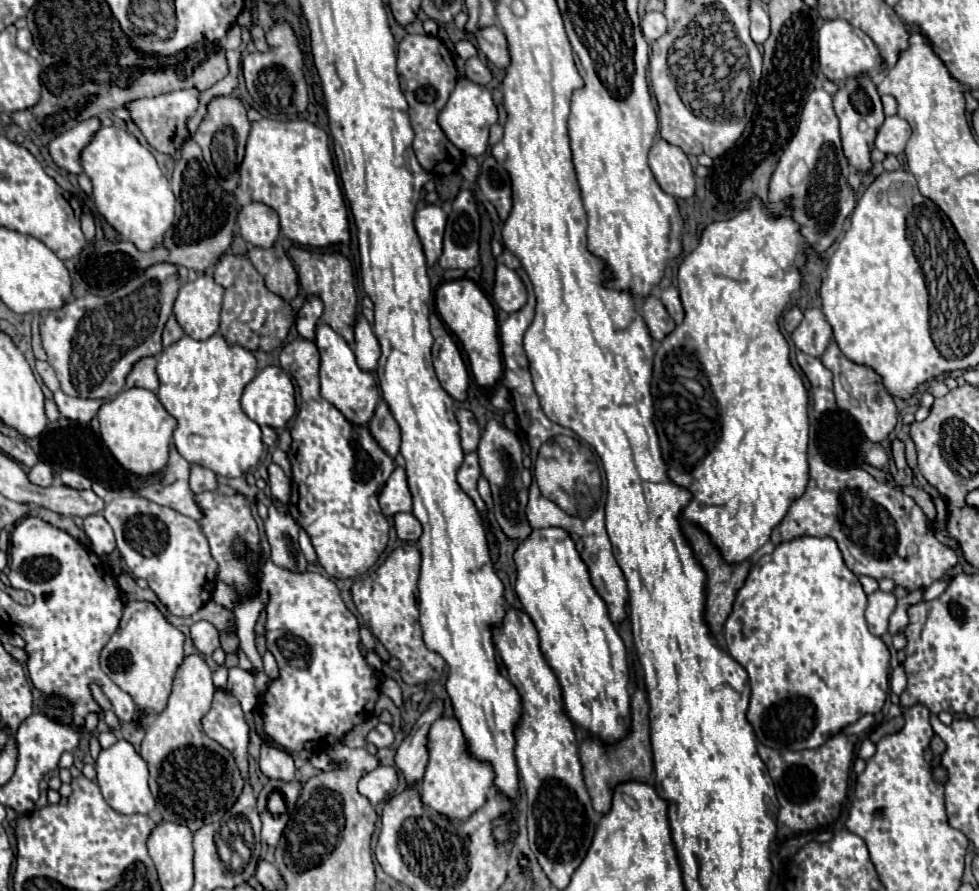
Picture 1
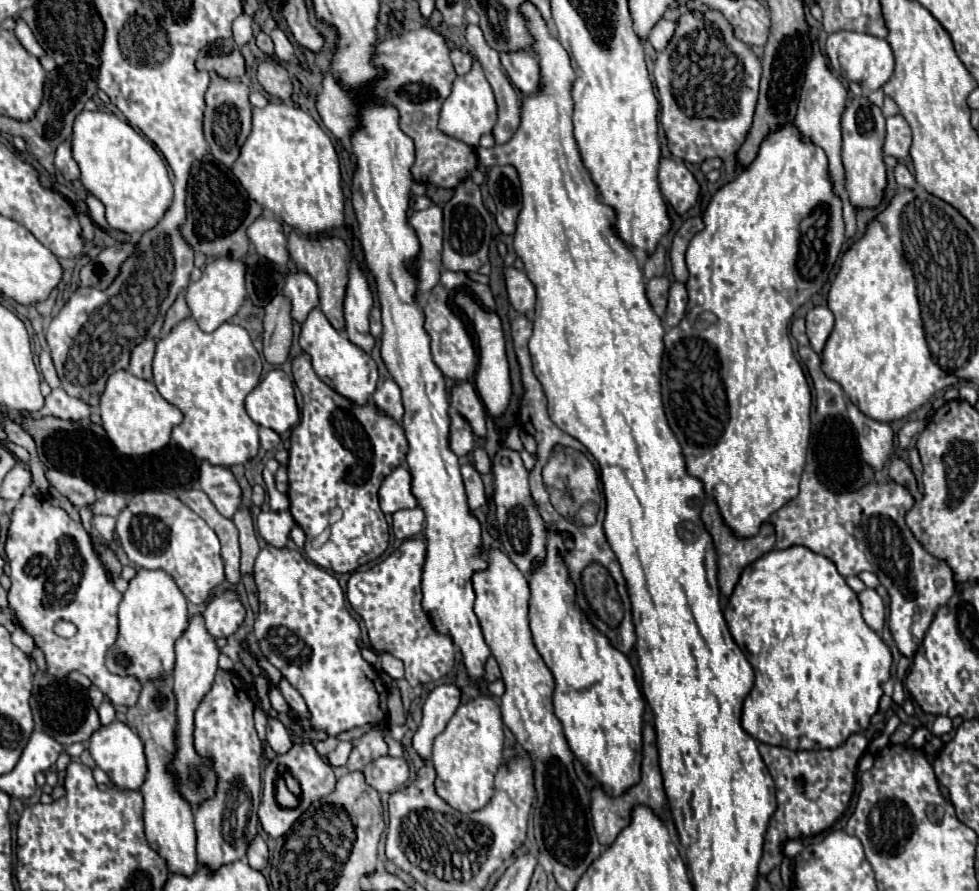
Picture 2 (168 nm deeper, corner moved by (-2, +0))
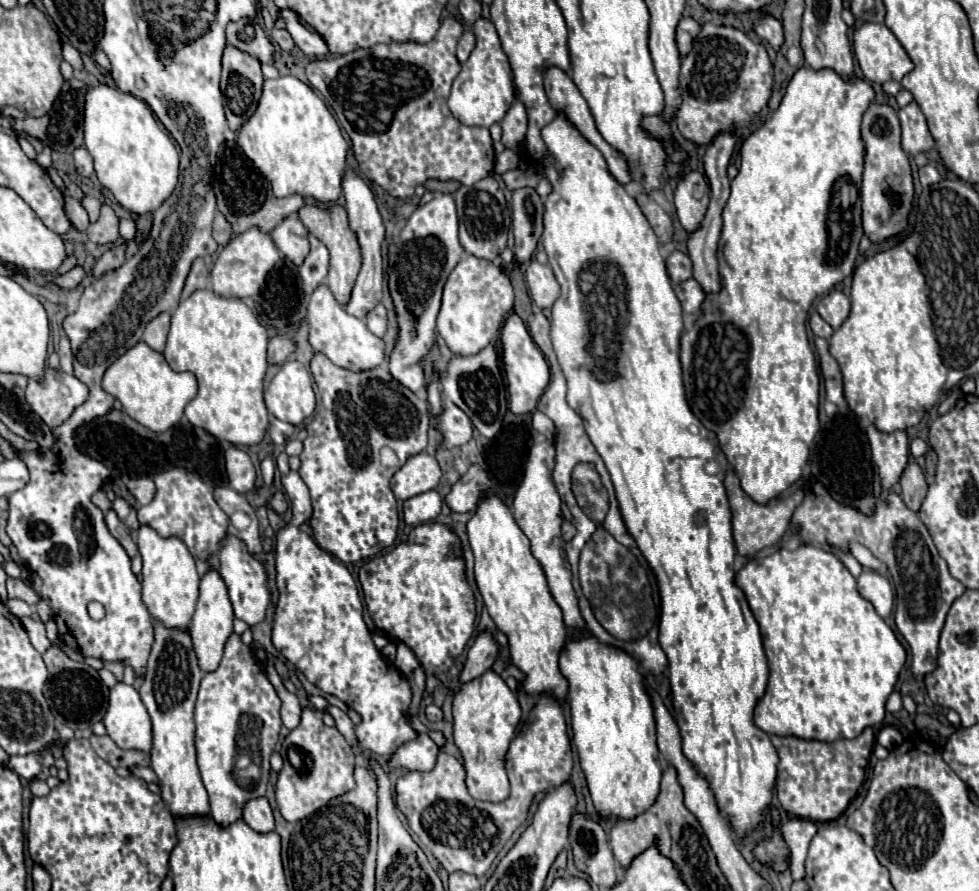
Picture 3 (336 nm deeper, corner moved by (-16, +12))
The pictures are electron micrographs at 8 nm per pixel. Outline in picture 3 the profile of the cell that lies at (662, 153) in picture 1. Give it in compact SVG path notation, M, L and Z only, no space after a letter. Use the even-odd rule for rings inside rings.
M692 170L680 178L674 192L674 200L676 200L678 218L688 232L696 230L700 220L704 218L704 212L708 208L708 198L710 198L710 188L704 174Z

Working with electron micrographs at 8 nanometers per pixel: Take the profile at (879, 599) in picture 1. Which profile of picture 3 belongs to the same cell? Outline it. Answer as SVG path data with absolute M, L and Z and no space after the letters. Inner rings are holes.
M864 570L856 582L858 582L858 592L874 604L876 612L882 618L888 618L894 606L894 592L892 592L890 582L872 570Z

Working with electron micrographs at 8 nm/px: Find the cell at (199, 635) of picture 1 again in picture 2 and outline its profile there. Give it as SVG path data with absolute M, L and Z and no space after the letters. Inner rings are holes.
M224 590L214 594L204 610L206 628L214 638L228 638L232 636L246 618L244 604L236 590Z

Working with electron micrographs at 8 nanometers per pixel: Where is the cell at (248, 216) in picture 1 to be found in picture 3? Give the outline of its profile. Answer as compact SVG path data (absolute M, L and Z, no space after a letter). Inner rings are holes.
M286 216L274 230L272 240L278 246L278 250L296 266L304 262L304 256L308 254L308 232L304 224L298 220L298 216Z

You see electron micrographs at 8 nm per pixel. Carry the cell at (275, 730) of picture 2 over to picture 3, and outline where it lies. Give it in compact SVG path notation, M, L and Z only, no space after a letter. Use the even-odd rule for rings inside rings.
M270 664L266 672L268 672L270 684L276 688L276 694L278 694L280 700L282 700L282 712L280 712L280 714L282 714L282 724L284 724L288 730L294 730L294 728L300 724L300 714L302 714L300 702L298 702L296 694L290 694L290 692L284 688L280 676L278 676L276 670L274 670L274 664Z

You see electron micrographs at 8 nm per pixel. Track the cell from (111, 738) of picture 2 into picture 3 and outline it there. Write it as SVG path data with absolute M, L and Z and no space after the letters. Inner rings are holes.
M118 682L110 690L108 712L102 722L116 746L146 754L152 750L150 716L132 686Z

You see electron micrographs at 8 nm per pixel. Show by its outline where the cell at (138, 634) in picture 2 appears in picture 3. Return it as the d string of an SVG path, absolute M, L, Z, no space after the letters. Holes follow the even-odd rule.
M140 526L138 528L136 544L138 544L138 550L142 554L142 562L144 562L144 568L142 568L142 602L144 602L146 610L148 610L148 614L150 614L150 618L154 622L160 622L164 628L186 630L190 620L192 620L194 608L196 608L198 584L200 584L200 576L196 572L194 558L190 556L186 544L180 538L164 540L162 536L156 536L156 532L152 532L152 528L148 528L148 526Z

